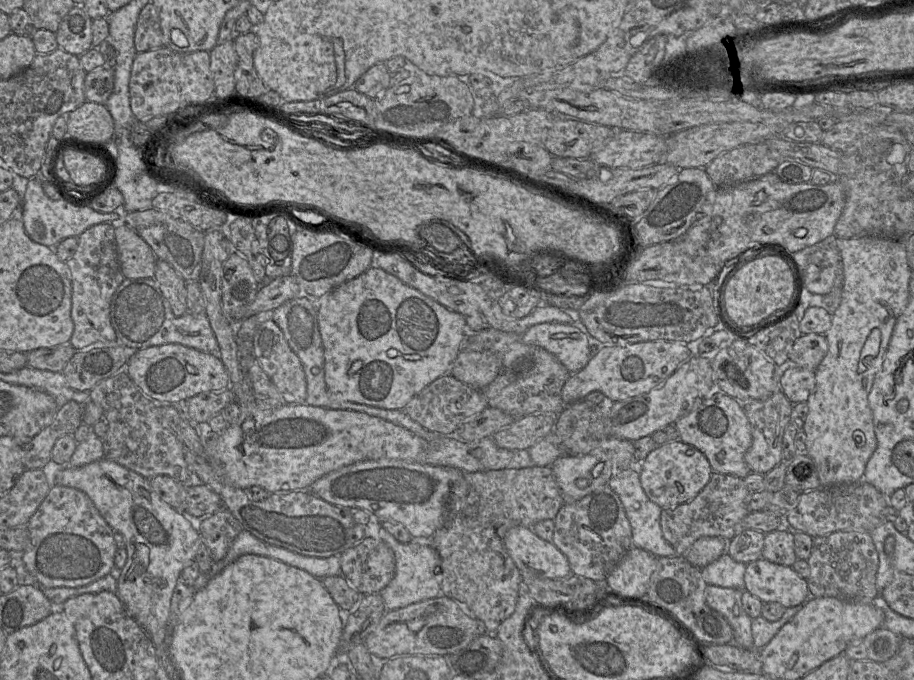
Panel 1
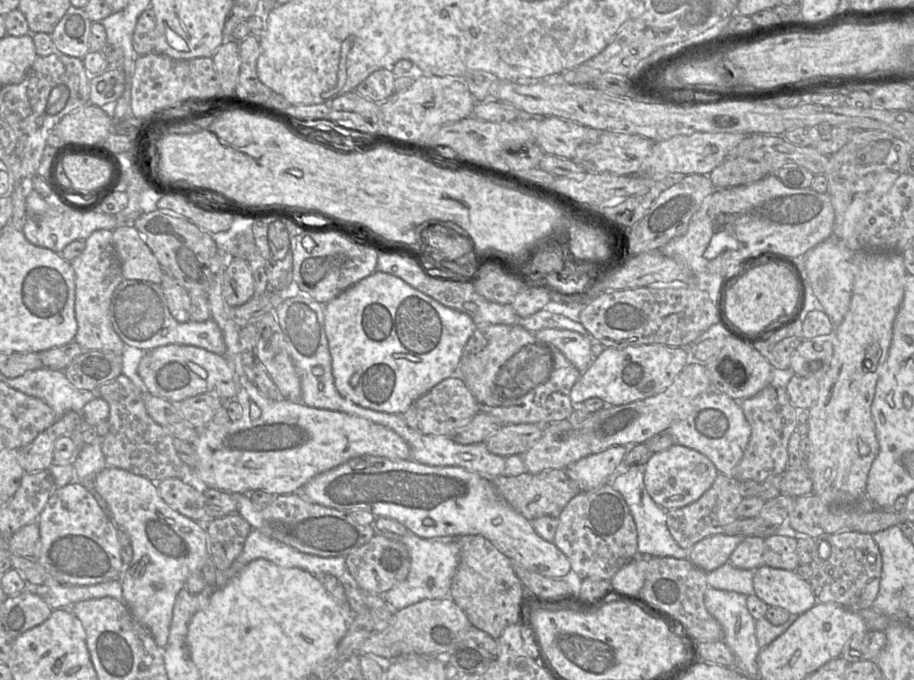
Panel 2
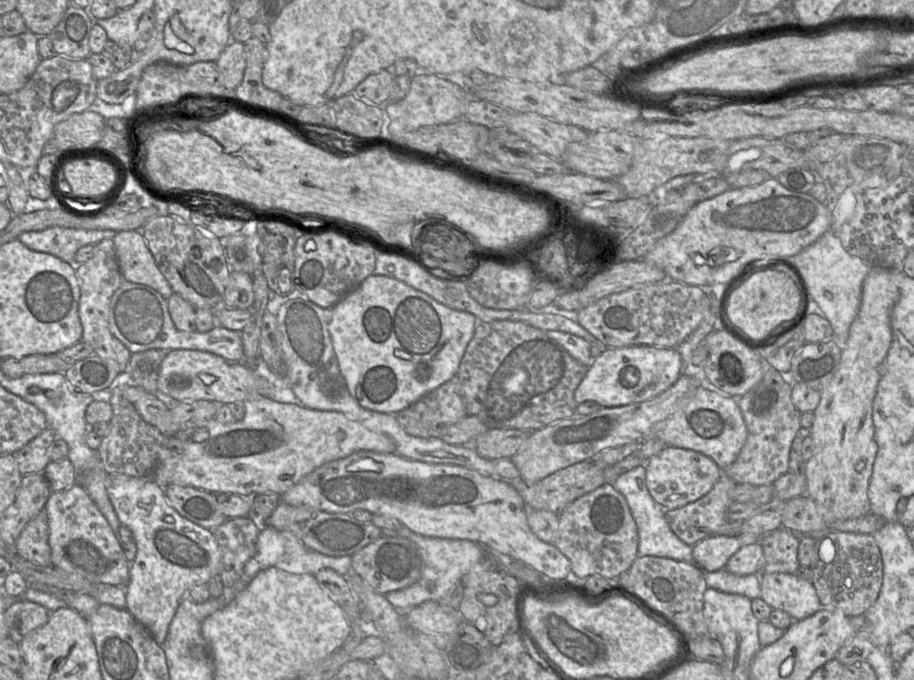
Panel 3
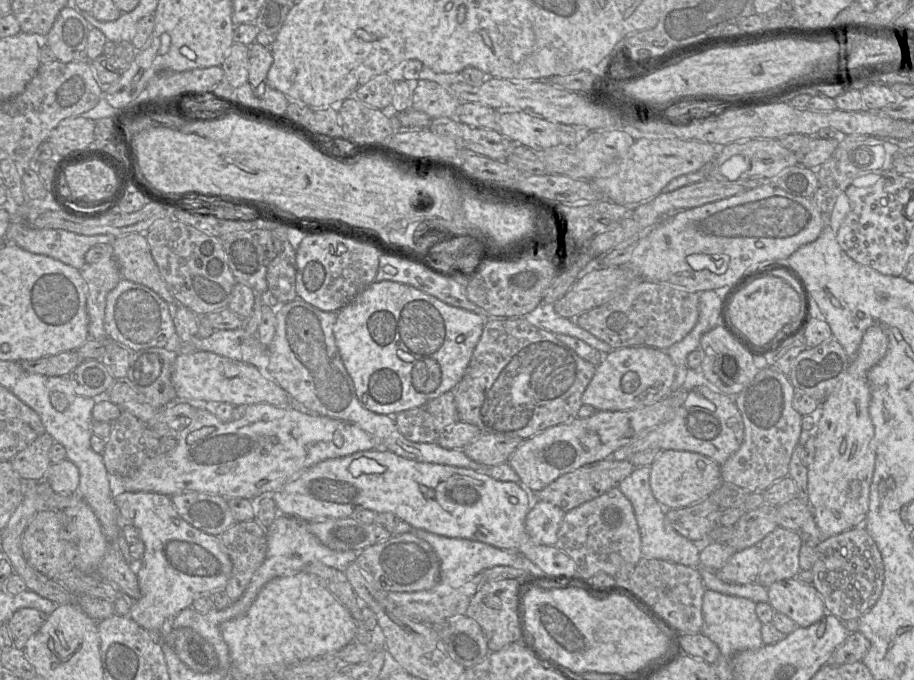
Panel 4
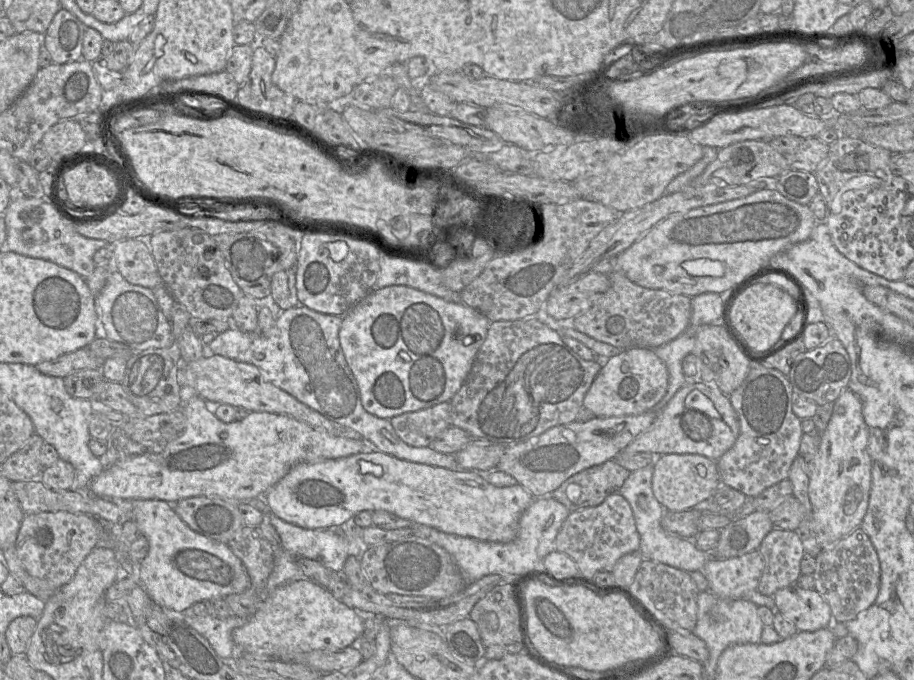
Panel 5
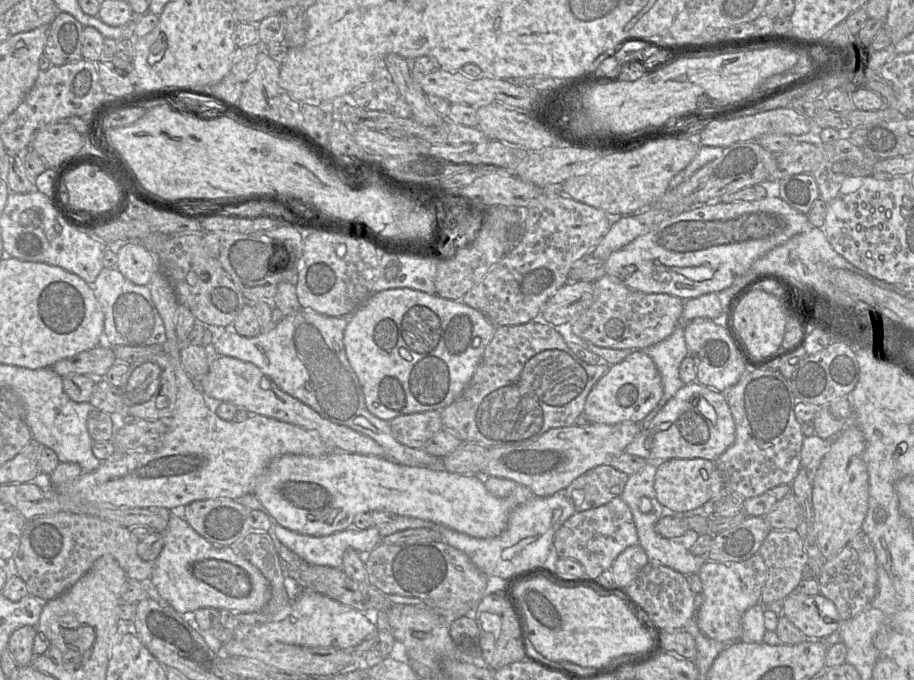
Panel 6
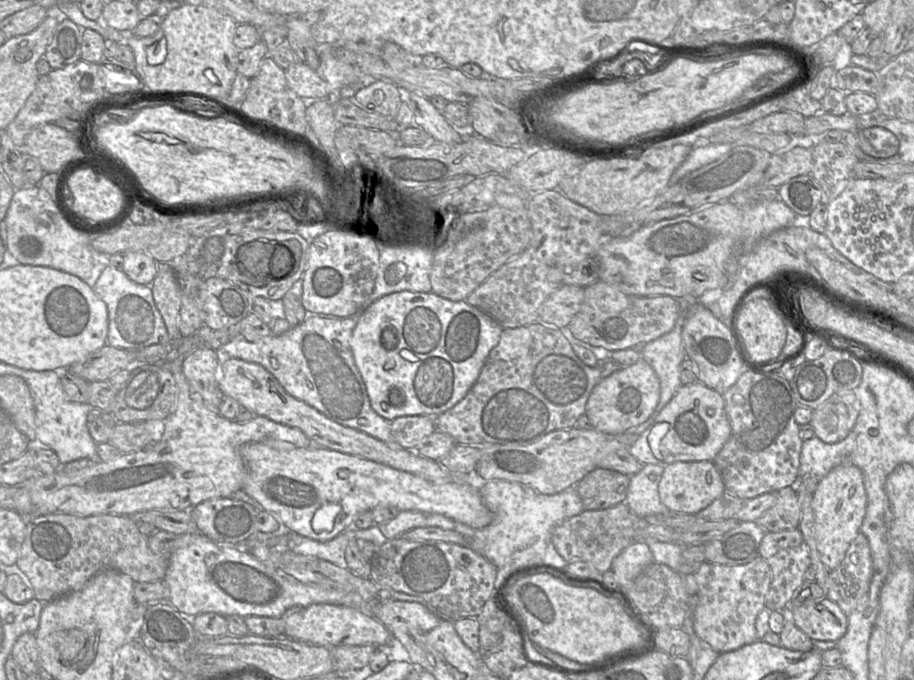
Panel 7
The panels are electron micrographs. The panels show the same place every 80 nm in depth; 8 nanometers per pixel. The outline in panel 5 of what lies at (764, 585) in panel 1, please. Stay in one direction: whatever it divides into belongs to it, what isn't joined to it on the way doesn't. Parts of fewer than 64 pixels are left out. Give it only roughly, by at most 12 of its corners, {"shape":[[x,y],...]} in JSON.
{"shape":[[795,583],[772,597],[776,611],[798,631],[833,623],[816,589]]}

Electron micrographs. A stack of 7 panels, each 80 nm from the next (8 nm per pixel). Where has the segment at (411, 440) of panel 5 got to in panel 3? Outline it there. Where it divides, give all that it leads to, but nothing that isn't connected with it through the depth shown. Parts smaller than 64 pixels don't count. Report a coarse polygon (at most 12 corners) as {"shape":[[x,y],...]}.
{"shape":[[452,379],[395,415],[406,433],[438,438],[467,416]]}

